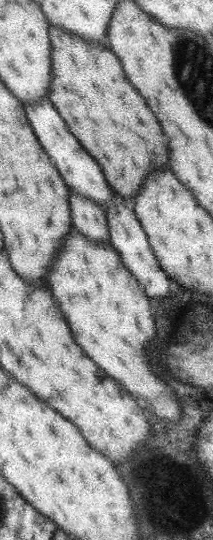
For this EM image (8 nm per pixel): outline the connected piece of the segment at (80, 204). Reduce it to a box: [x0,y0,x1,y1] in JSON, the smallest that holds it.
[68,190,108,243]

